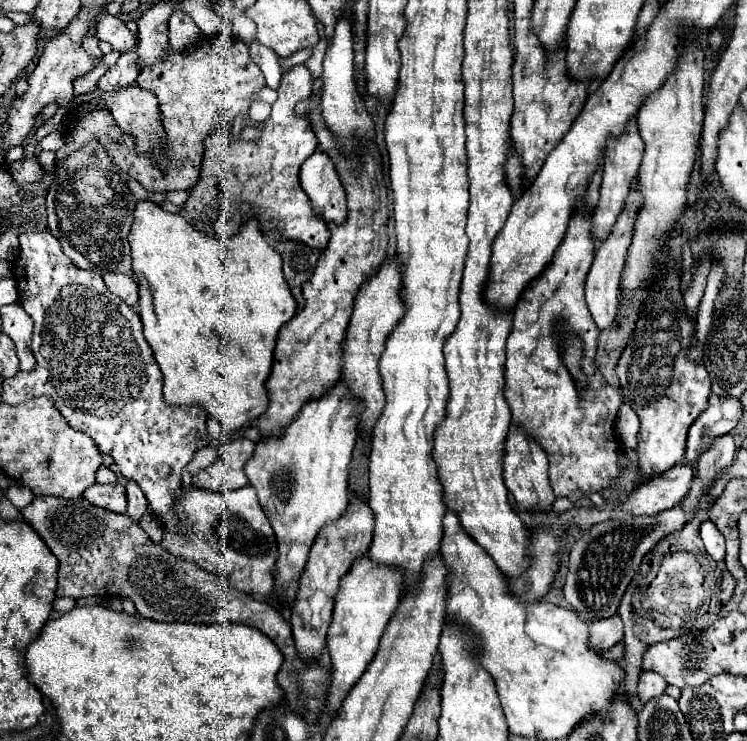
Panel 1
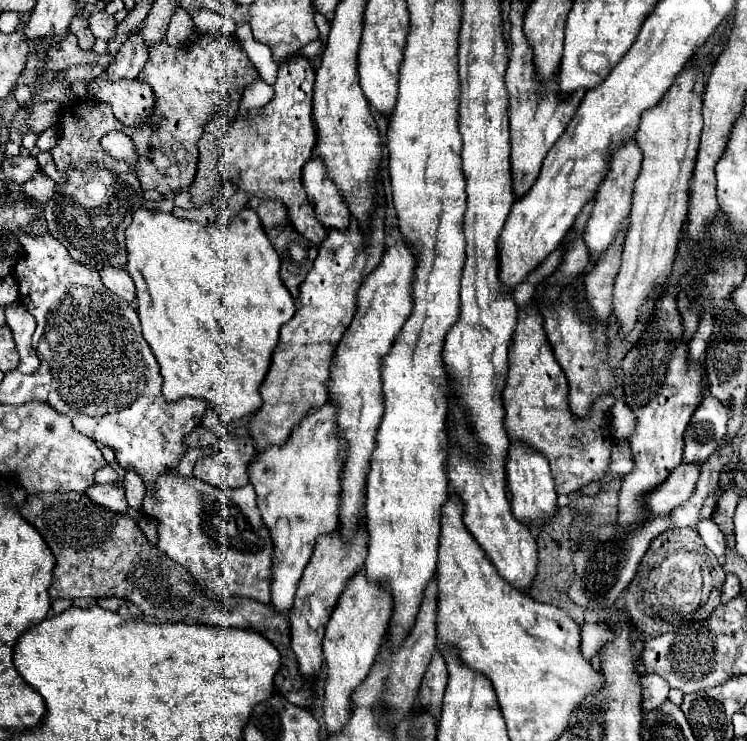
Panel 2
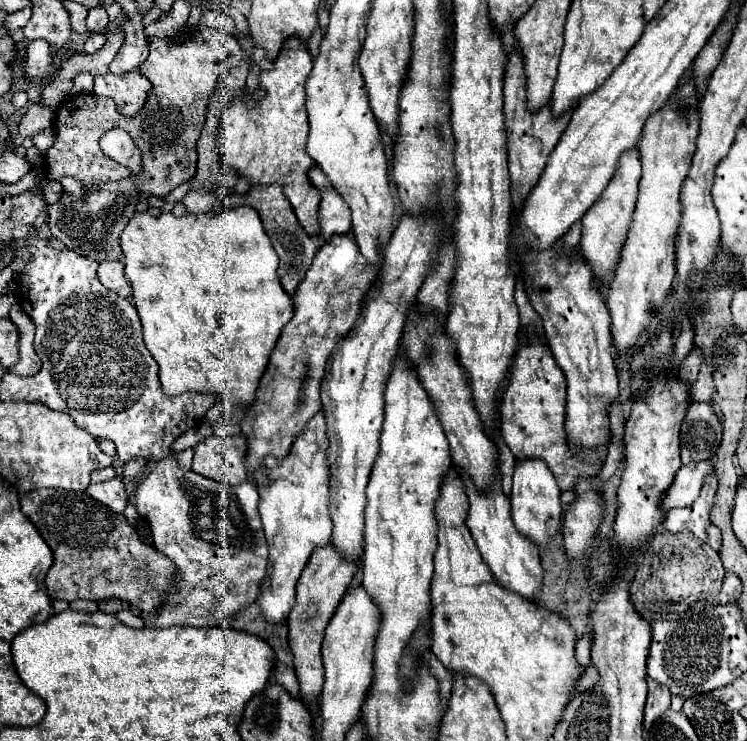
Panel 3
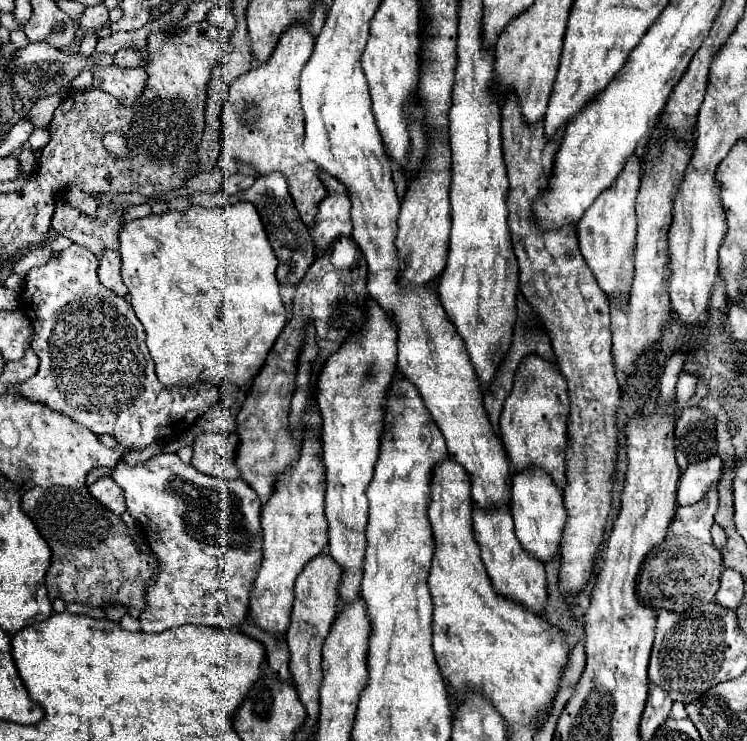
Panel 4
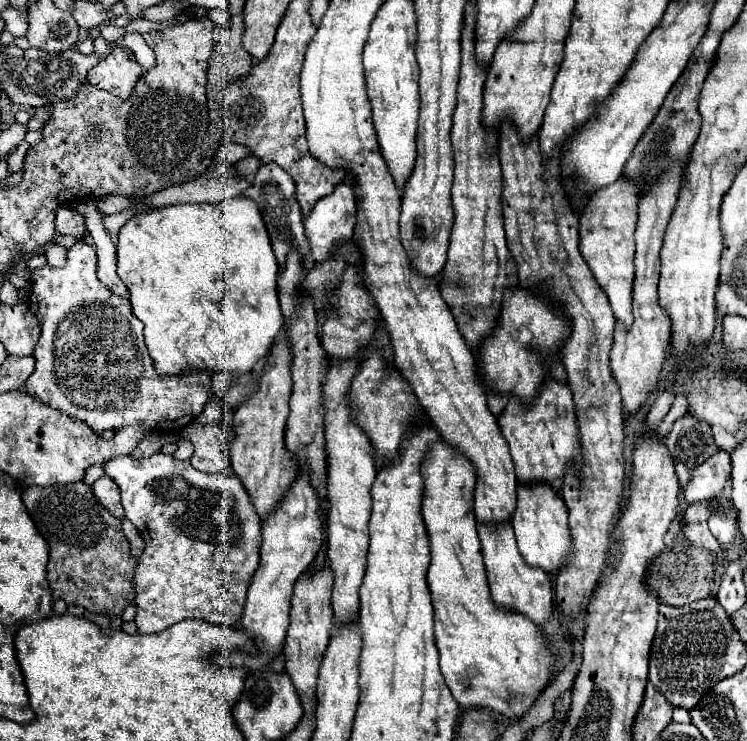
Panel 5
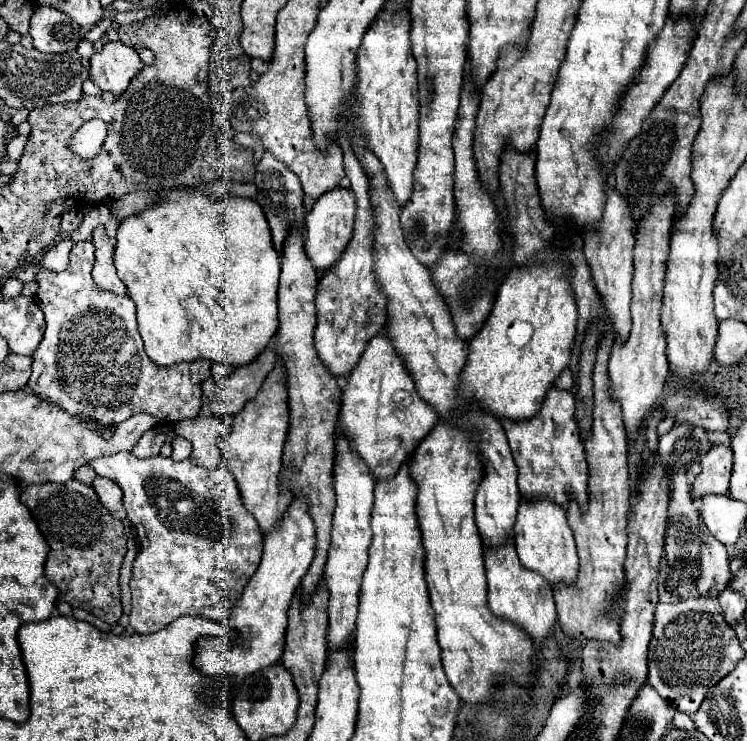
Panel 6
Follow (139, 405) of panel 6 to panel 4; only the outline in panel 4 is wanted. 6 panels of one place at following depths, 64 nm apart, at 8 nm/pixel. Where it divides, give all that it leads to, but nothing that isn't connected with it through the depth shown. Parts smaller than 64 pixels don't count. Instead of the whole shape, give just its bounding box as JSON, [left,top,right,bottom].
[10,244,220,454]

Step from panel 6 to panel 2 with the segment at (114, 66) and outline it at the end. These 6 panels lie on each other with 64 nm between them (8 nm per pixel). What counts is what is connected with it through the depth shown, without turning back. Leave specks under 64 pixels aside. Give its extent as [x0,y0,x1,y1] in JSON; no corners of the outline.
[90,78,154,126]

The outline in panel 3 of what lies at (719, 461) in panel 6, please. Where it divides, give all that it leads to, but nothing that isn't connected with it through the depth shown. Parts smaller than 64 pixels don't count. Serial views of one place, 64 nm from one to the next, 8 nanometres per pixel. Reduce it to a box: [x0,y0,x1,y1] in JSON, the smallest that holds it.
[660,462,712,510]

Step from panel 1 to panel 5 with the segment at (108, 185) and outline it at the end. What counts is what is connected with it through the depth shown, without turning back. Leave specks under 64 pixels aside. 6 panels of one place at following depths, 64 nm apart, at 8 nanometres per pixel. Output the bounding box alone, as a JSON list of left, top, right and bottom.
[54,206,88,240]

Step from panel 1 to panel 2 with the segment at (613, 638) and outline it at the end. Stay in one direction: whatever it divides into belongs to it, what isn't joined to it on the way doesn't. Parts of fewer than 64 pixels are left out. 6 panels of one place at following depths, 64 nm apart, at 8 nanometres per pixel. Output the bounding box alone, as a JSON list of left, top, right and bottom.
[582,620,614,658]

